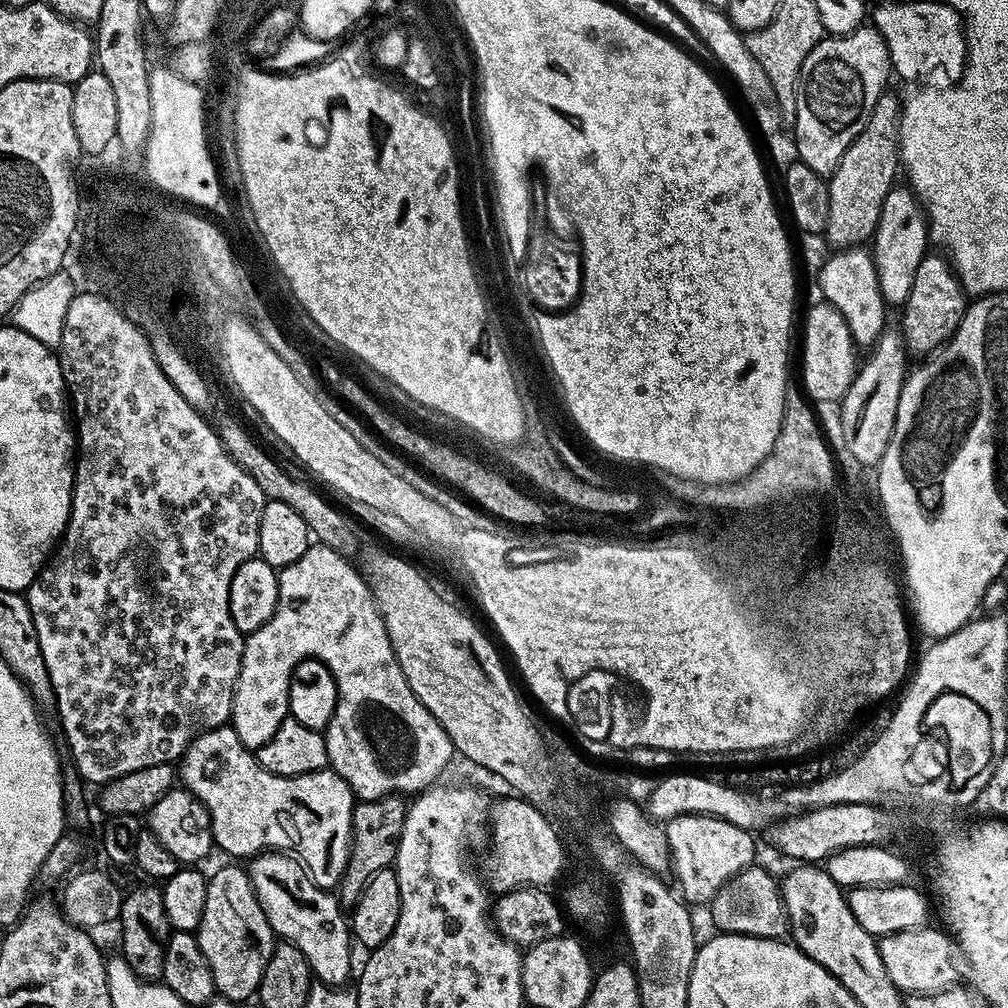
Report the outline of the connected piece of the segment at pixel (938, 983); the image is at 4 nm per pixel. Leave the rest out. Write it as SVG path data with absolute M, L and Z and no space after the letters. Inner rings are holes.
M932 926L906 929L879 937L878 943L882 966L886 966L889 979L904 994L944 992L957 987L961 983L960 975L965 975L965 956L947 931L939 932Z

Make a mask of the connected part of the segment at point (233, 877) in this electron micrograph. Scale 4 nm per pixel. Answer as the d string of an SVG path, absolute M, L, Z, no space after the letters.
M228 862L225 868L208 876L206 886L206 908L202 910L202 920L194 935L210 970L214 974L217 993L225 1000L251 1001L260 991L262 974L266 970L266 962L270 962L270 954L274 947L274 933L258 898L254 894L254 886L250 882L247 871L240 868L239 863Z

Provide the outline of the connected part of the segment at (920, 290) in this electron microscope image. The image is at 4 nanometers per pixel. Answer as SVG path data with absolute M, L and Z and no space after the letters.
M925 255L924 261L914 273L914 286L910 286L908 299L902 305L904 311L904 332L902 340L907 351L932 354L956 332L960 319L964 316L966 293L960 287L956 273L943 255Z

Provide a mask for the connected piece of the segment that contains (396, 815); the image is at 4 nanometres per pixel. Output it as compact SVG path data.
M399 794L377 800L360 800L357 803L352 811L352 846L348 851L348 865L338 885L338 900L341 905L355 904L366 882L370 882L370 878L378 874L378 870L389 867L395 861L407 813L408 804L405 797Z

